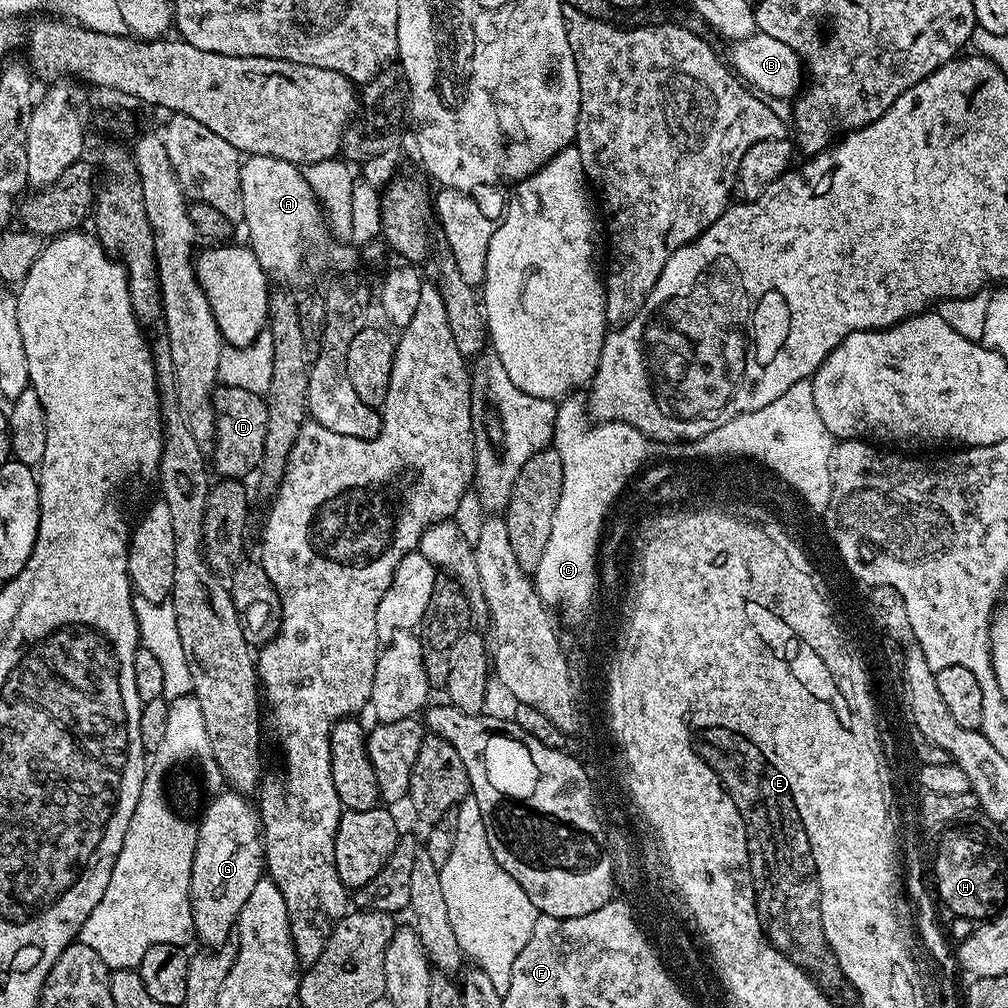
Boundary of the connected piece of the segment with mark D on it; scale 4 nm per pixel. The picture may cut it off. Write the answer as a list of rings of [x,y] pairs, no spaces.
[[[220,386],[212,394],[212,408],[216,412],[216,439],[210,448],[210,464],[215,475],[244,478],[247,472],[255,473],[260,467],[262,446],[266,446],[268,407],[264,396],[250,390]]]

